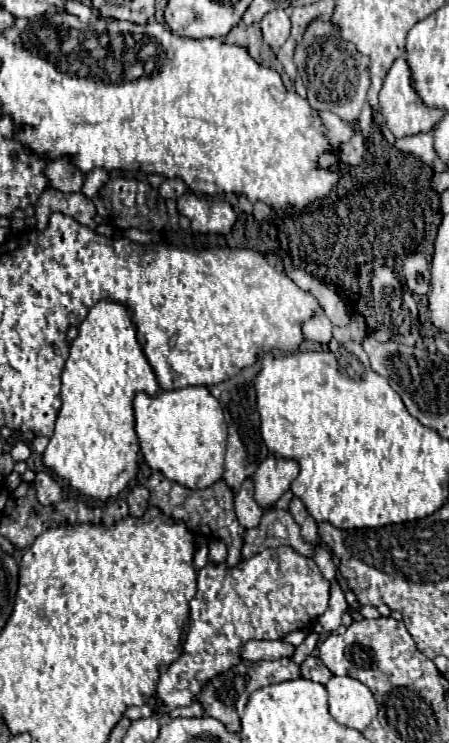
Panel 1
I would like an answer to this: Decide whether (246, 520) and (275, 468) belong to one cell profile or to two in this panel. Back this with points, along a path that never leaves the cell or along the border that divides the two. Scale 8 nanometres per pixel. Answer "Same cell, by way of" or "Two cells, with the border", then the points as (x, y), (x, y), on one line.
Two cells, with the border (252, 478), (254, 484), (254, 499), (256, 500), (256, 503), (258, 503), (258, 505), (264, 510)

